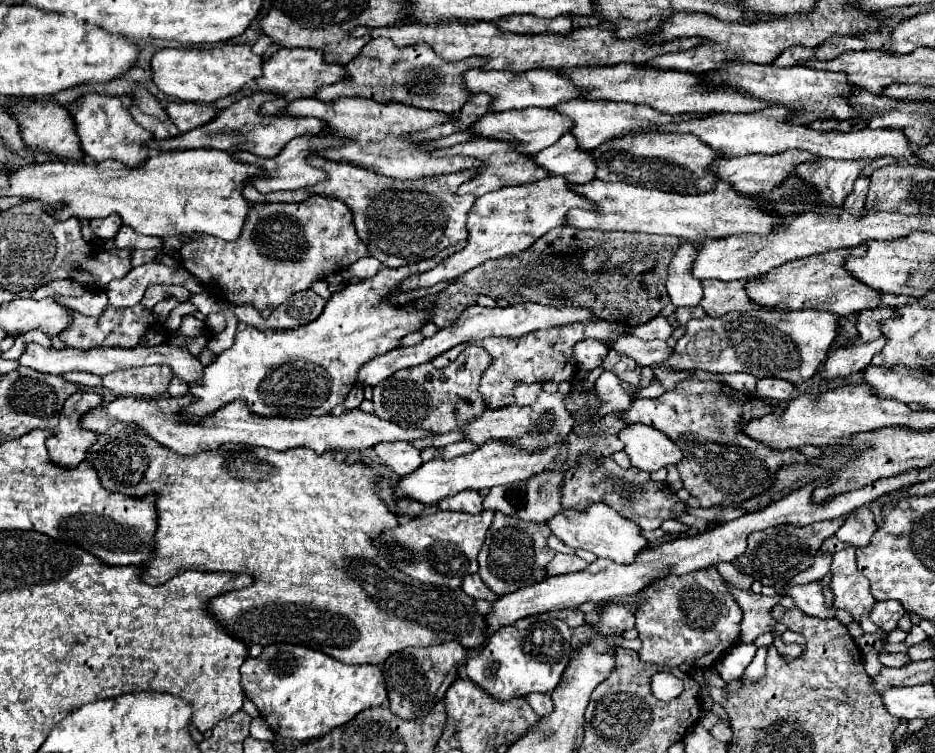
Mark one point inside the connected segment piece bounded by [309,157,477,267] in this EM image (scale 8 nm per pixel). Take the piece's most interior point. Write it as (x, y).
(401, 222)

